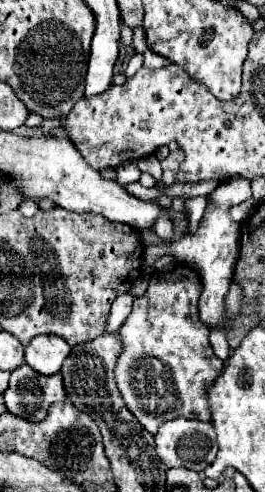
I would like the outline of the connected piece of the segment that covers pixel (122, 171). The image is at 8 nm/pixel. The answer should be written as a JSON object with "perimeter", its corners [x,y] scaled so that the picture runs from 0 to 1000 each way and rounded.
{"perimeter":[[[517,327],[468,329],[438,341],[438,350],[442,370],[460,378],[521,368],[532,356]]]}

